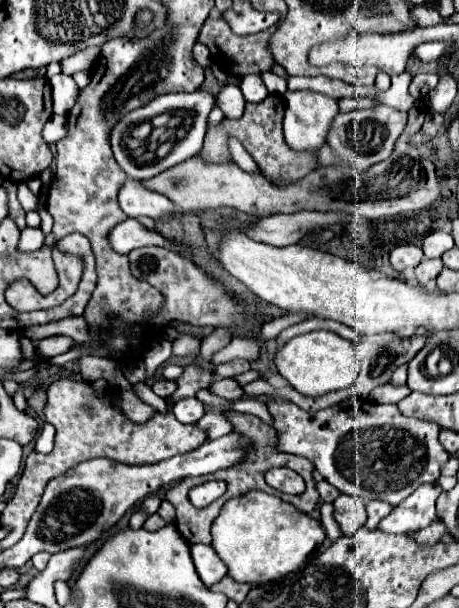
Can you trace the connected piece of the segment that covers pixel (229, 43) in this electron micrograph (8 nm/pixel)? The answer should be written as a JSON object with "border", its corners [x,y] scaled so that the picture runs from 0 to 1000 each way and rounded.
{"border":[[[453,30],[449,33],[449,53],[440,53],[440,59],[431,63],[431,69],[440,69],[444,76],[458,79],[458,92],[462,102],[471,102],[475,112],[484,112],[488,118],[505,122],[505,125],[536,125],[536,122],[562,122],[562,118],[588,118],[597,109],[597,92],[584,82],[584,63],[606,49],[606,39],[584,46],[580,53],[562,53],[553,59],[519,59],[501,49],[497,36],[488,30]]]}

